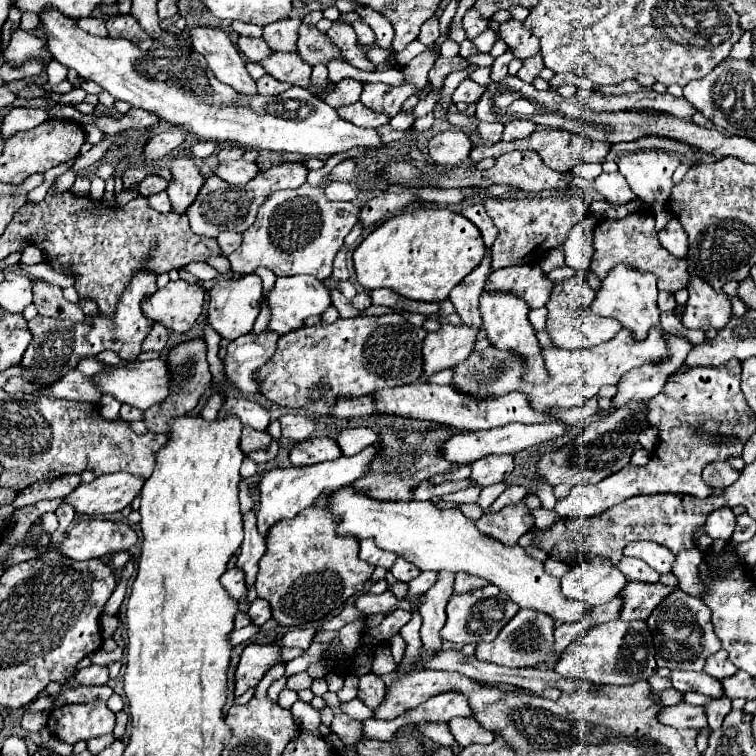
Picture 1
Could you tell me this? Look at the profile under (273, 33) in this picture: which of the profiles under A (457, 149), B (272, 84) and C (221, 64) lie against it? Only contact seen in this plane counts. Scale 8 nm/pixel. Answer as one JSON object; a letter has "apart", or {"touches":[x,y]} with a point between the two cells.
{"A":"apart","B":"apart","C":"apart"}

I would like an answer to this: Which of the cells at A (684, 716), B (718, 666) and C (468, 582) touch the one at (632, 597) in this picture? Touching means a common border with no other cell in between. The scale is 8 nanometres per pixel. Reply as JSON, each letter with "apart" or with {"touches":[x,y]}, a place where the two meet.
{"A":"apart","B":"apart","C":"apart"}

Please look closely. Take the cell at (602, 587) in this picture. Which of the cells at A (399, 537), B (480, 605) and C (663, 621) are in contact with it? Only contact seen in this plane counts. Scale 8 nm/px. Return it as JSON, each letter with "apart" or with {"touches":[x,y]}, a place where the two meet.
{"A":{"touches":[570,597]},"B":"apart","C":"apart"}

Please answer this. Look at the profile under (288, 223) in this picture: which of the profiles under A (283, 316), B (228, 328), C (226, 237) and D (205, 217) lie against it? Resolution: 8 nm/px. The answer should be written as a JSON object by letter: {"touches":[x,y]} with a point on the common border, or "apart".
{"A":{"touches":[301,274]},"B":{"touches":[244,274]},"C":{"touches":[236,248]},"D":{"touches":[266,197]}}

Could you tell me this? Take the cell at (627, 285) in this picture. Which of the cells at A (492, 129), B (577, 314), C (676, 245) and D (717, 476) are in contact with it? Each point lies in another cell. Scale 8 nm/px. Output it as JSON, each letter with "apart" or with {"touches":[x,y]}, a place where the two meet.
{"A":"apart","B":{"touches":[603,316]},"C":"apart","D":"apart"}

